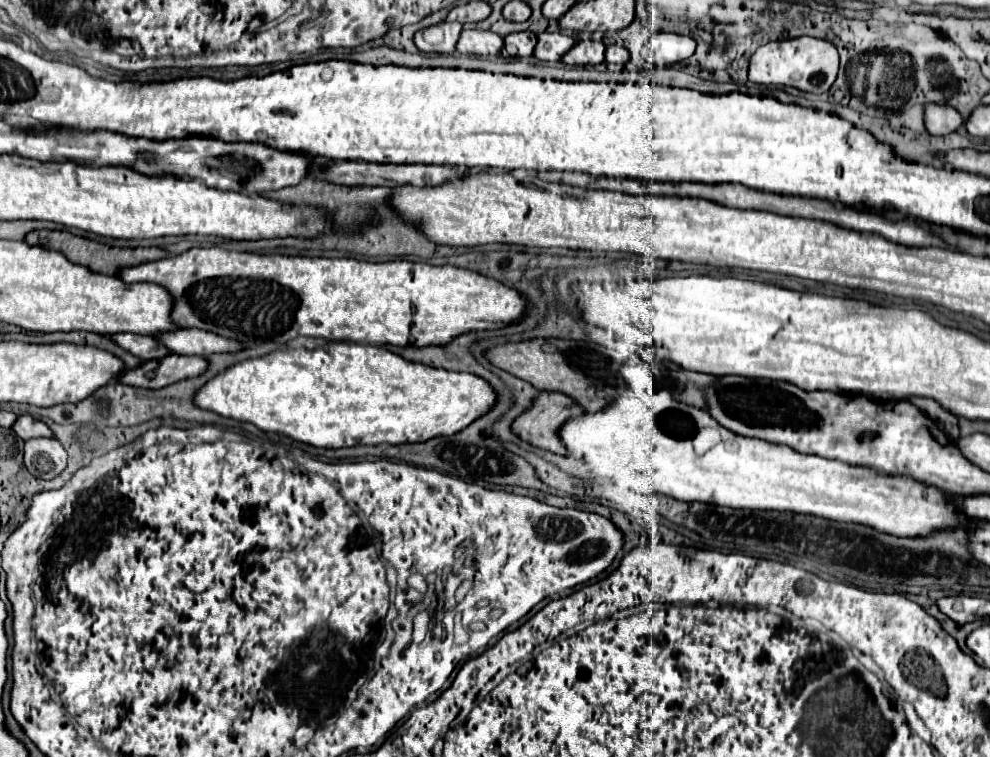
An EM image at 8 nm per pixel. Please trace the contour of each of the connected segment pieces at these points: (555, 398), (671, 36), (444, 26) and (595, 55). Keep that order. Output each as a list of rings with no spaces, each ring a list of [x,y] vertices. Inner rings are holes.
[[[541,391],[533,407],[515,419],[513,431],[521,439],[529,441],[539,449],[545,449],[557,455],[569,455],[569,451],[563,447],[559,439],[559,427],[567,419],[573,419],[579,415],[585,415],[585,409],[577,405],[571,397],[563,393]]]
[[[655,33],[649,39],[649,49],[653,63],[657,67],[665,67],[691,57],[695,53],[695,41],[677,33]]]
[[[441,21],[437,25],[431,25],[423,31],[417,31],[413,41],[419,51],[423,53],[439,53],[439,55],[451,55],[455,53],[455,45],[461,33],[461,23],[447,23]]]
[[[583,39],[577,41],[565,55],[563,63],[565,65],[599,65],[605,59],[605,45],[599,41]]]

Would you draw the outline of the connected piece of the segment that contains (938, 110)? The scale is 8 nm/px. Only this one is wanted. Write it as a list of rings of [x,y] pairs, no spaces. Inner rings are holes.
[[[929,103],[923,109],[923,119],[925,119],[925,129],[931,135],[947,135],[953,133],[961,123],[961,115],[947,105],[937,105],[937,103]]]

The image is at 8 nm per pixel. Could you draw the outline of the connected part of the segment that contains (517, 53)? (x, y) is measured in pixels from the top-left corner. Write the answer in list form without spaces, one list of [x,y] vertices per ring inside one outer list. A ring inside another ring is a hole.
[[[527,31],[527,33],[511,33],[505,37],[505,45],[501,49],[503,57],[529,57],[533,55],[537,43],[537,35]]]

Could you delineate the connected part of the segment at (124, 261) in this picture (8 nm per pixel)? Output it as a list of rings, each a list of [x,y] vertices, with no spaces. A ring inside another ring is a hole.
[[[33,231],[33,233],[27,235],[27,241],[29,241],[29,245],[39,245],[39,247],[45,247],[45,249],[51,249],[51,251],[61,251],[69,261],[85,265],[91,271],[97,271],[97,273],[103,273],[103,275],[119,275],[121,269],[125,269],[125,267],[135,267],[135,265],[141,265],[141,263],[159,261],[159,259],[169,257],[169,253],[159,249],[159,247],[117,249],[117,247],[107,247],[107,245],[91,241],[91,239],[71,235],[67,231]]]

